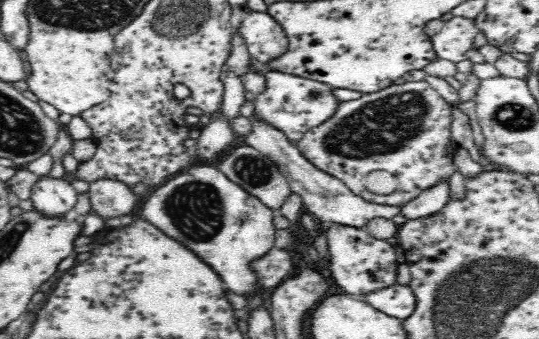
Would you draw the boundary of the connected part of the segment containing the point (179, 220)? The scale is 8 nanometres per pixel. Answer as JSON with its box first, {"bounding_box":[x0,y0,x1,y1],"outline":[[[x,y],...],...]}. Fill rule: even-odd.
{"bounding_box":[141,162,274,297],"outline":[[[194,162],[185,171],[156,187],[142,207],[141,218],[186,249],[202,253],[198,257],[220,275],[230,290],[246,297],[256,292],[265,296],[268,290],[257,287],[249,263],[274,248],[274,210],[208,163]]]}

